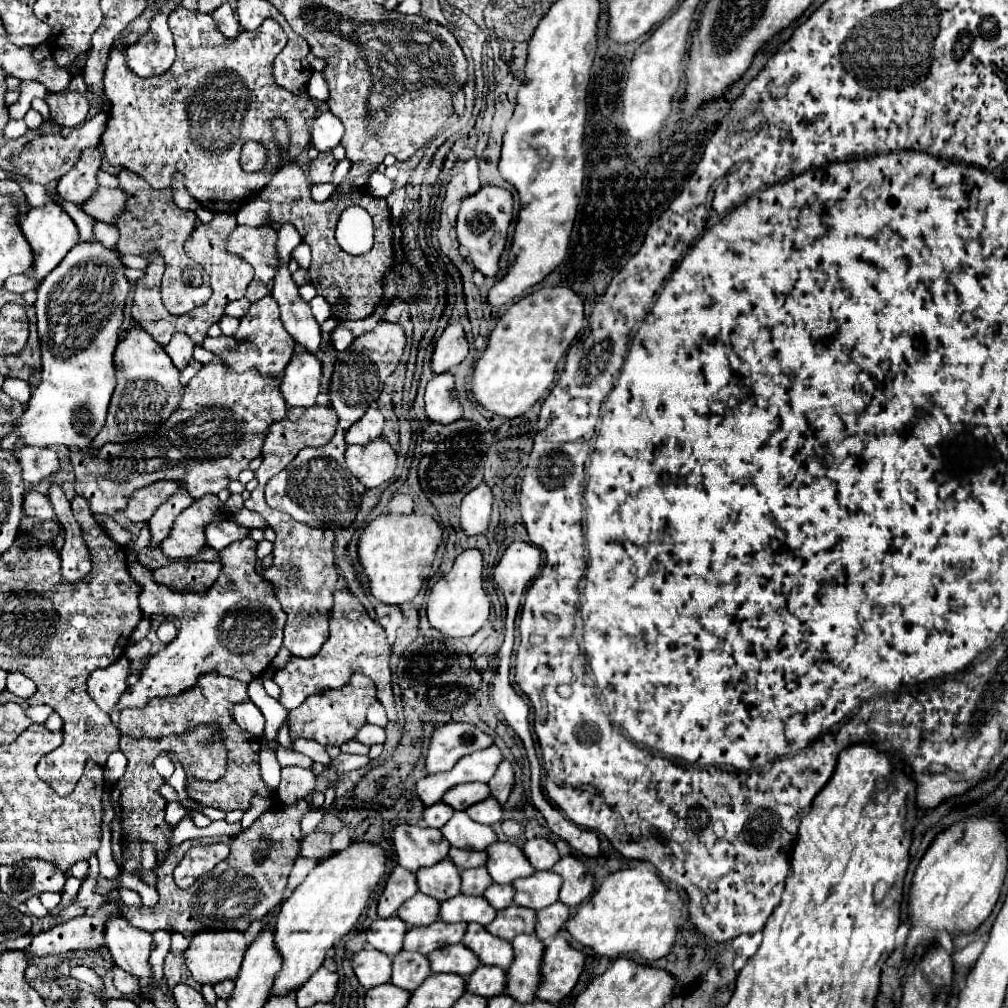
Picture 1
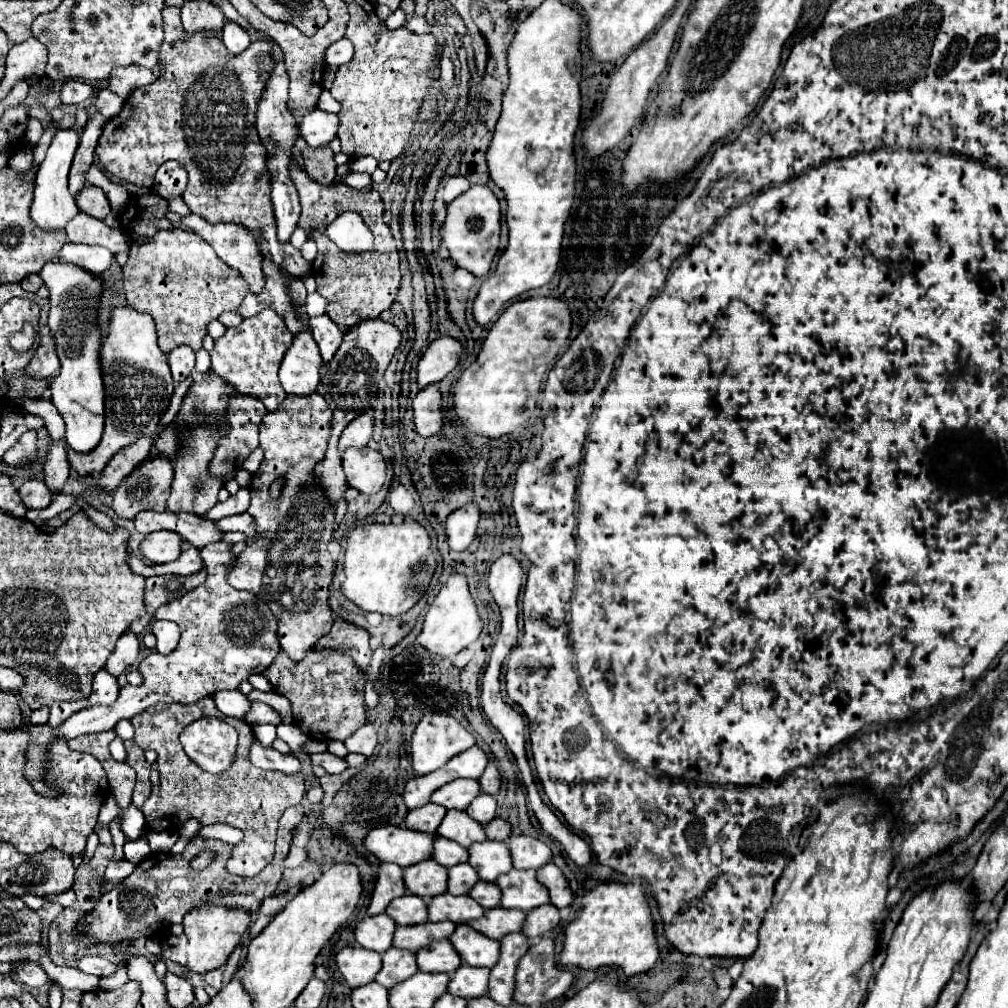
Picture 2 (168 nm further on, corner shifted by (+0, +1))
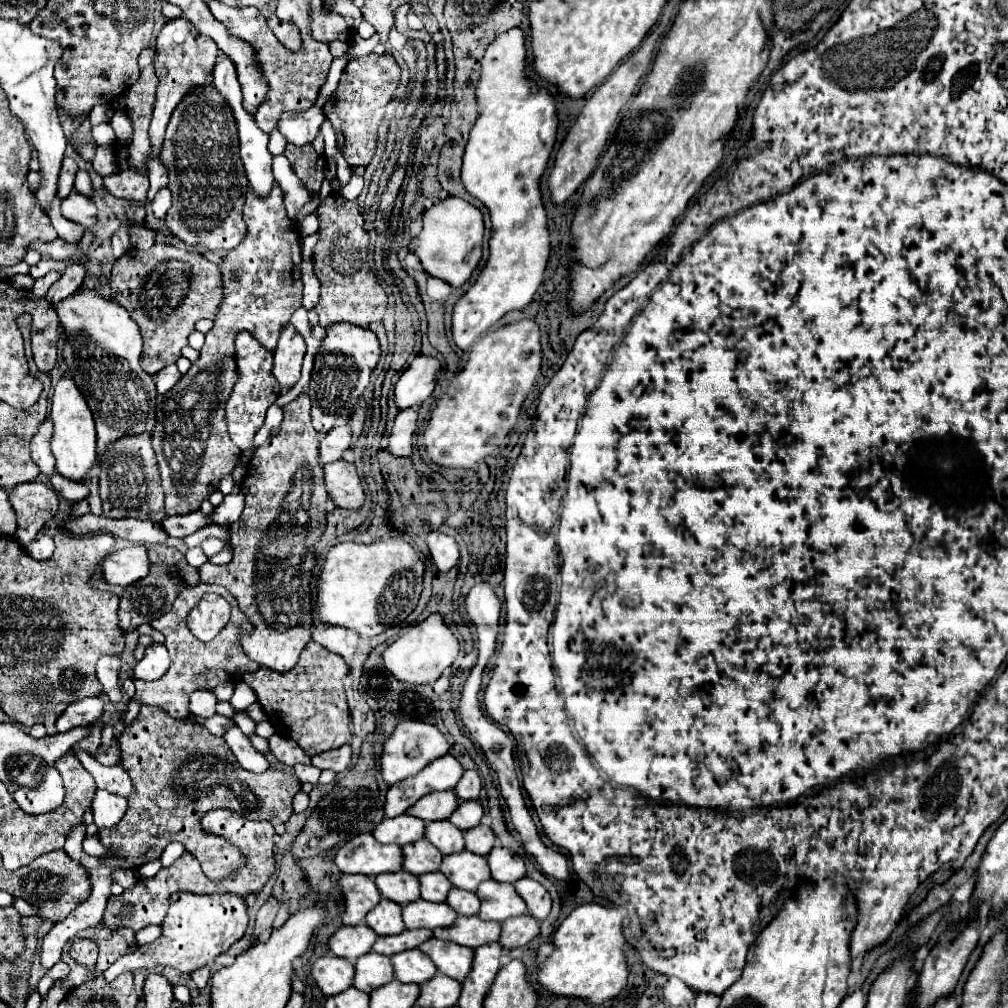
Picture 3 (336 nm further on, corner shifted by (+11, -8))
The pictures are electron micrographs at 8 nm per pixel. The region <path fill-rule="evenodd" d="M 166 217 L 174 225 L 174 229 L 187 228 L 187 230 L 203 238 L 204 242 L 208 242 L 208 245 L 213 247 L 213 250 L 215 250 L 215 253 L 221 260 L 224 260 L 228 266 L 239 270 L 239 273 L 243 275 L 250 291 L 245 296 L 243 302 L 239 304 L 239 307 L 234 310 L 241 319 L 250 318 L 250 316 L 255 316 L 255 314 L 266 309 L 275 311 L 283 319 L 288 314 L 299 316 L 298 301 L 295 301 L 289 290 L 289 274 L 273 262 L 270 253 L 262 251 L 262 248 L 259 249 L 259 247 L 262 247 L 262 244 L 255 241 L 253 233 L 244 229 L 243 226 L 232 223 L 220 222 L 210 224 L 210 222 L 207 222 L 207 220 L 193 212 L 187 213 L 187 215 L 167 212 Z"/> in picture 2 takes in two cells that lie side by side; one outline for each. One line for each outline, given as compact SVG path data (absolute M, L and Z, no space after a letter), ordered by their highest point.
M167 212L166 217L167 220L174 225L174 229L187 228L187 230L203 238L204 242L208 242L208 245L213 247L213 250L215 250L215 253L221 260L224 260L228 266L239 270L239 273L241 273L245 281L247 281L251 292L258 293L260 290L263 290L265 277L262 270L262 248L259 249L259 247L262 247L262 244L255 241L253 233L244 229L243 226L232 223L220 222L210 224L210 222L207 222L207 220L204 220L204 218L201 218L201 216L193 212L187 213L187 215Z
M262 251L261 256L264 288L258 293L249 291L234 311L241 319L250 318L266 309L275 311L283 319L288 314L299 316L298 301L295 301L289 290L289 274L273 262L270 253Z

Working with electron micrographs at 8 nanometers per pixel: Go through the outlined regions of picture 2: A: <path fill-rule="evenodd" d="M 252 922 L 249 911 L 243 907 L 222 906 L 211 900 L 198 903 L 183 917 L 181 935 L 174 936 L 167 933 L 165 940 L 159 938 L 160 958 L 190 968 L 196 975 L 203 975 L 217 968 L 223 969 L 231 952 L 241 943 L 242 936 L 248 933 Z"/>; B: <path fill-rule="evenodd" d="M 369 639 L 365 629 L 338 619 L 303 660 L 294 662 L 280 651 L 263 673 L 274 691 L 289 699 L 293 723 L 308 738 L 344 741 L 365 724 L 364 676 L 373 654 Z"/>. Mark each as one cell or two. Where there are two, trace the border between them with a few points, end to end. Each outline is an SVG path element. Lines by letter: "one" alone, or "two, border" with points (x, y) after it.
A: one
B: two, border (316, 647), (347, 652), (364, 673)

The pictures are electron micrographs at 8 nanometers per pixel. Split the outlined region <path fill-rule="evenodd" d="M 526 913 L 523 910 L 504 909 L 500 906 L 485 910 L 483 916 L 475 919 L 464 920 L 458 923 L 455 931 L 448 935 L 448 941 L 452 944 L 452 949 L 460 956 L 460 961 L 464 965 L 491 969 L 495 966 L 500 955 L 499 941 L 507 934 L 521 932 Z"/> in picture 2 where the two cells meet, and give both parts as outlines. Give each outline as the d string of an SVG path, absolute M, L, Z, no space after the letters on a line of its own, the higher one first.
M497 906L485 910L479 918L464 920L462 924L476 930L476 933L484 934L484 937L491 938L492 941L500 941L507 934L521 932L525 916L523 910Z
M458 923L455 931L448 935L448 941L464 965L489 970L499 959L499 941L492 941L462 923Z

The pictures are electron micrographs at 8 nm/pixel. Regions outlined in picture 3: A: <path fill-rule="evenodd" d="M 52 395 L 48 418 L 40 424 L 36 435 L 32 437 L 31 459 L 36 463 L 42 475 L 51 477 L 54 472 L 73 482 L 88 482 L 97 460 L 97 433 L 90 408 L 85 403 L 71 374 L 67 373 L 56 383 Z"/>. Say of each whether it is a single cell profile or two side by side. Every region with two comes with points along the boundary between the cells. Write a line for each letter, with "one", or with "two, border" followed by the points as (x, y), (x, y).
A: two, border (48, 418), (52, 424), (50, 447), (55, 459), (56, 471)

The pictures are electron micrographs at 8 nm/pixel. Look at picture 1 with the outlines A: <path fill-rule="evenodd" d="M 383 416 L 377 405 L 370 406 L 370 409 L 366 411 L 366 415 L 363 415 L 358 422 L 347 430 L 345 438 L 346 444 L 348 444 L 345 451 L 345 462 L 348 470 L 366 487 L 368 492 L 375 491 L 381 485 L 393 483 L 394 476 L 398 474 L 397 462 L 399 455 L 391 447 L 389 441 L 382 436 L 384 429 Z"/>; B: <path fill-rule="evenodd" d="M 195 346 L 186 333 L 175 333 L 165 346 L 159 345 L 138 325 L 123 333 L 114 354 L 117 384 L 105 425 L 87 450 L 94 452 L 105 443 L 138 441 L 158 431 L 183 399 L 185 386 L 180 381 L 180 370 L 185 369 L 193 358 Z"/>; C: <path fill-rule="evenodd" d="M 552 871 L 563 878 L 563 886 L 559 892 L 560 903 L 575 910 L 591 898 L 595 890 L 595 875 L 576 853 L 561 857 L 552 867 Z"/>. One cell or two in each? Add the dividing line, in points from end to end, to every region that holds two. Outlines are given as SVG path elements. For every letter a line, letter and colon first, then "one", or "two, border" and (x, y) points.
A: two, border (381, 436), (365, 444), (348, 445)
B: two, border (164, 346), (163, 348), (170, 360), (180, 369)
C: one

